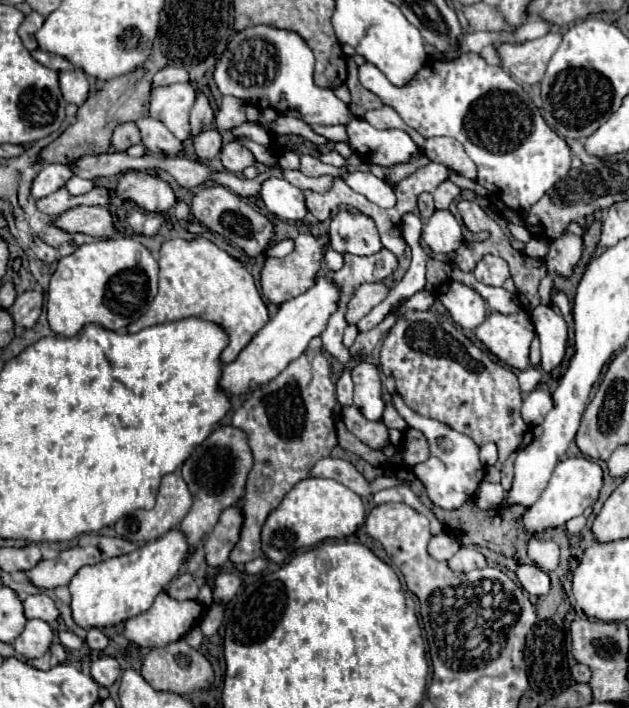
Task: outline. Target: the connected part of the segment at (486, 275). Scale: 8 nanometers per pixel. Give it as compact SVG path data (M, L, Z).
M485 255L475 271L473 271L475 279L485 283L485 285L493 285L493 287L501 287L503 281L507 279L509 275L509 269L507 269L507 263L501 259L501 257L493 257L493 255Z

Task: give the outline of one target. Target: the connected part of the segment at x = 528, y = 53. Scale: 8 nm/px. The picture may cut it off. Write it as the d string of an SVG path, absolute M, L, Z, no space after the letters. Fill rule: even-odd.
M547 33L545 37L525 41L521 45L501 43L497 47L497 55L501 59L501 67L513 75L521 85L539 83L545 67L561 43L559 33Z

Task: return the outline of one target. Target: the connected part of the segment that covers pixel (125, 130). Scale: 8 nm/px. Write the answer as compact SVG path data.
M121 123L119 127L115 127L113 139L111 139L113 149L127 151L131 145L137 145L137 143L141 143L141 137L135 123Z

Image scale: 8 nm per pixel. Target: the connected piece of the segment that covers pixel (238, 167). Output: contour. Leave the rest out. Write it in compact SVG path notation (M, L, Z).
M237 141L225 143L221 147L221 155L219 157L221 157L223 167L227 171L231 171L231 173L241 173L245 167L249 167L255 161L255 157Z

